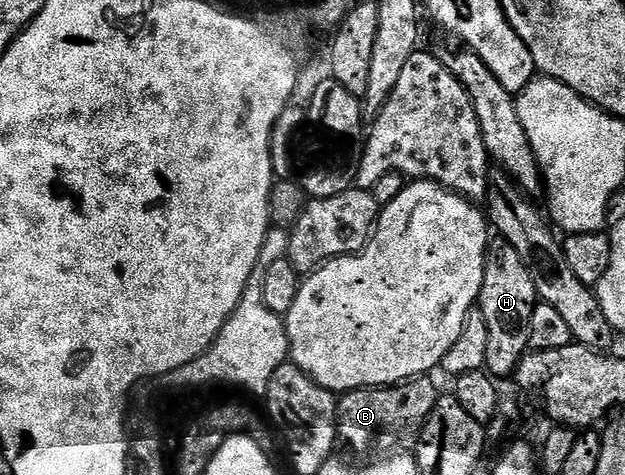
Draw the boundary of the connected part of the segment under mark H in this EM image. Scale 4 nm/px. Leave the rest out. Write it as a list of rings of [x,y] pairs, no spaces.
[[[499,237],[488,244],[488,252],[484,255],[484,280],[478,300],[478,310],[486,317],[486,361],[484,366],[489,375],[501,377],[511,376],[521,359],[529,350],[530,317],[538,302],[534,289],[534,277],[530,277],[530,269],[518,257],[514,245]]]

